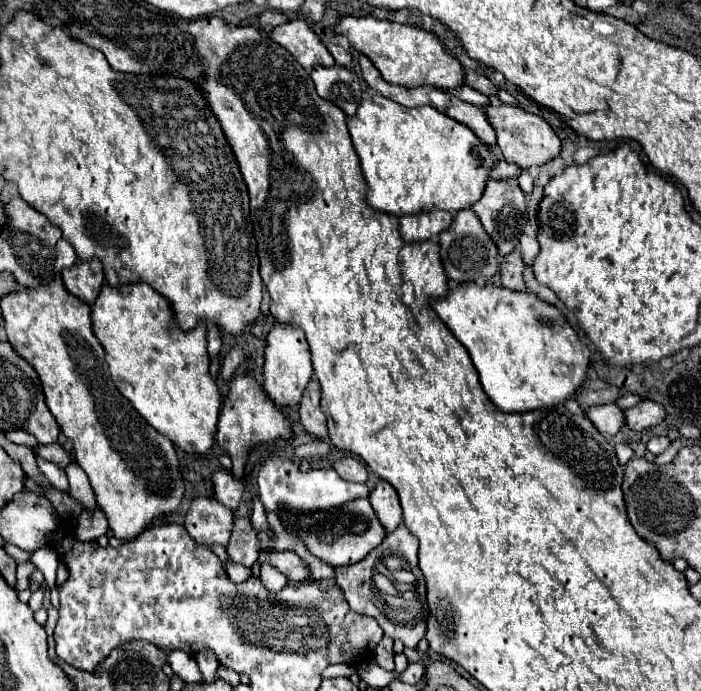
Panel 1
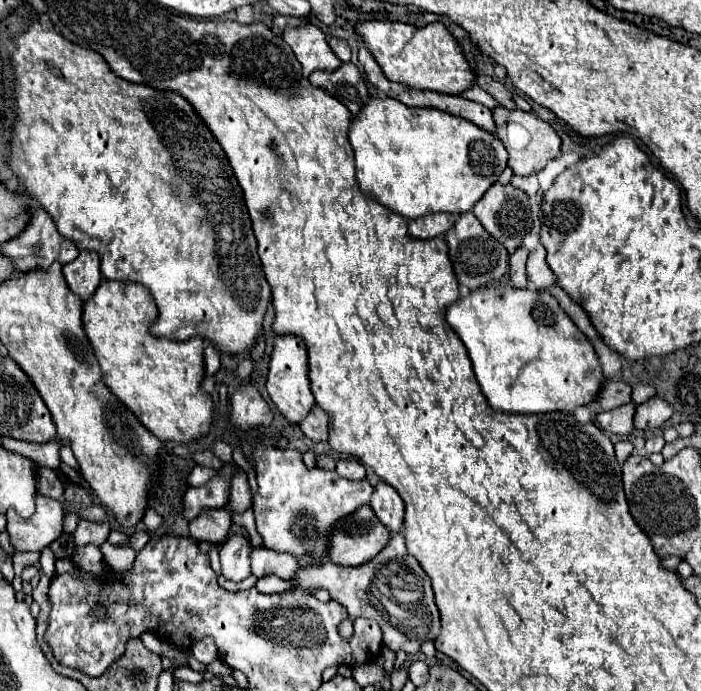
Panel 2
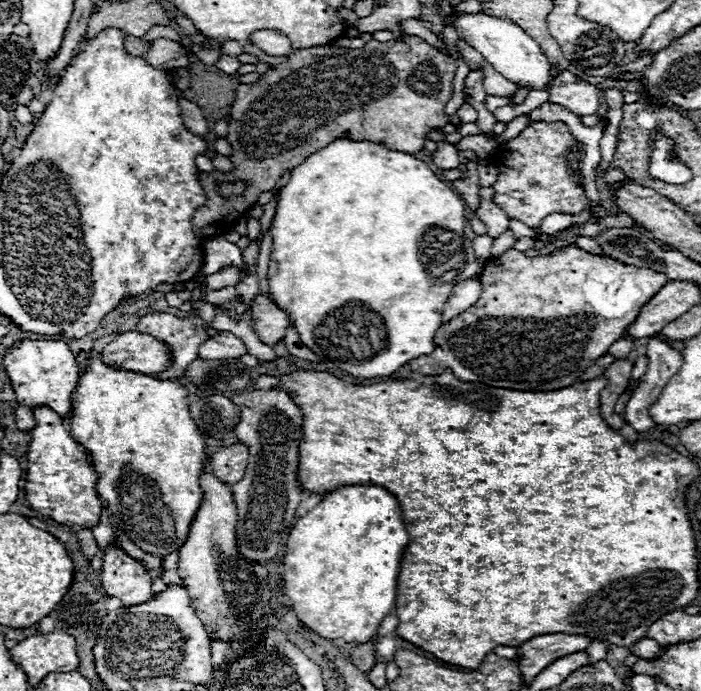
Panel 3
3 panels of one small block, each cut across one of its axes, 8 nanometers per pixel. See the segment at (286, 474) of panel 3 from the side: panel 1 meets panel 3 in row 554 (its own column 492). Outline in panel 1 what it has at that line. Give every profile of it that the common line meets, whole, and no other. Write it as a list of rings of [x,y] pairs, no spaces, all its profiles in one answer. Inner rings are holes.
[[[464,208],[454,214],[454,220],[448,230],[440,234],[440,260],[450,282],[478,282],[478,278],[492,278],[498,272],[498,248],[484,232],[474,210]]]

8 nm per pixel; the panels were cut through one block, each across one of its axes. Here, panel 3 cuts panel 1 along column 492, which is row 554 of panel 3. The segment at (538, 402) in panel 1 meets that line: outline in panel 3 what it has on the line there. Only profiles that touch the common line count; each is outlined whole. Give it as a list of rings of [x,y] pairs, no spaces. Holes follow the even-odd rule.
[[[376,484],[340,486],[298,518],[292,526],[284,548],[284,594],[298,620],[326,640],[342,638],[350,644],[362,644],[374,638],[382,618],[394,608],[400,560],[408,546],[408,532],[402,520],[398,500]]]

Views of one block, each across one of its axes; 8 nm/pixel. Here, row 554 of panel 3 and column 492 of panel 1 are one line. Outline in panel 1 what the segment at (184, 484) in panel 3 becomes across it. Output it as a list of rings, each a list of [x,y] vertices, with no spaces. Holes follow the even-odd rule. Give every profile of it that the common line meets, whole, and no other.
[[[380,94],[362,100],[356,114],[348,116],[348,130],[368,182],[368,204],[392,216],[470,208],[496,164],[492,150],[470,128],[432,106],[404,108]]]

